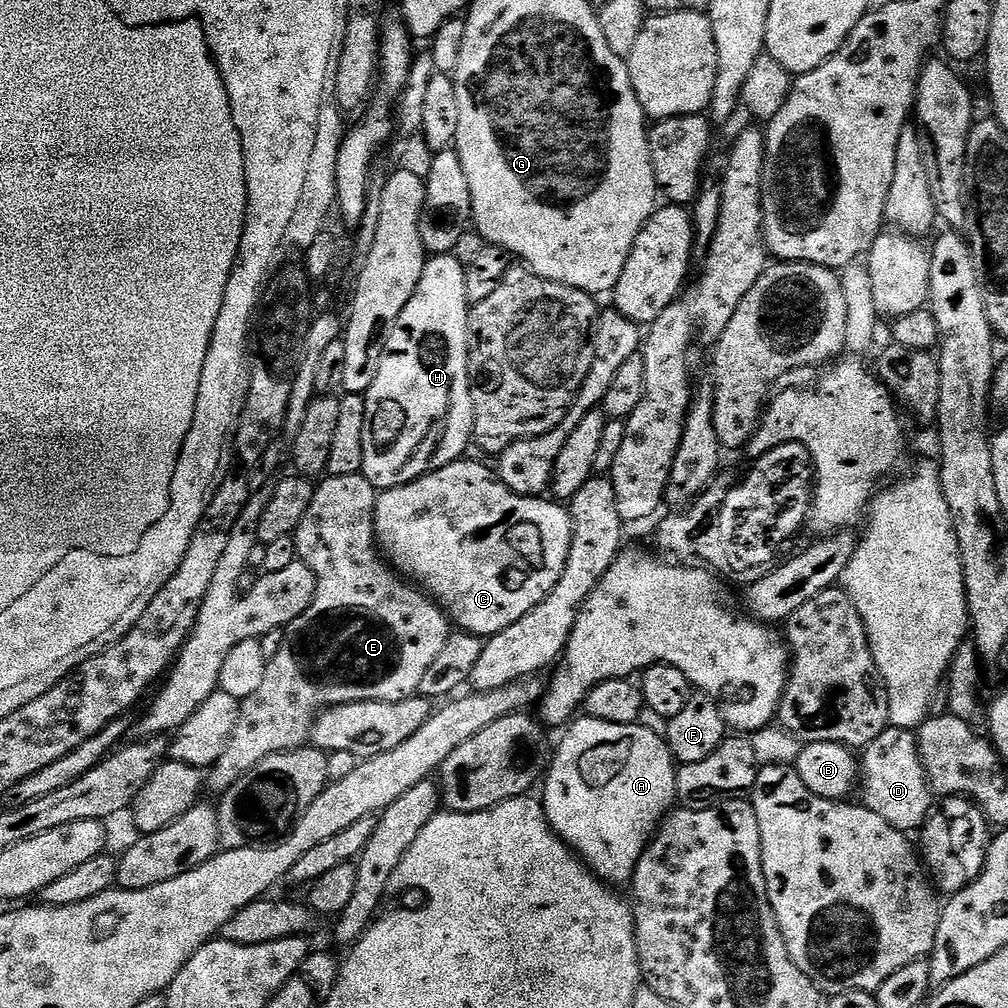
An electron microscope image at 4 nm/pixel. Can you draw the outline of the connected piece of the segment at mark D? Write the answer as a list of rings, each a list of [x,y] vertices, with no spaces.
[[[889,726],[862,752],[862,788],[864,784],[865,792],[863,807],[886,818],[890,826],[905,834],[922,829],[934,808],[934,793],[928,785],[928,775],[916,738],[915,731]]]

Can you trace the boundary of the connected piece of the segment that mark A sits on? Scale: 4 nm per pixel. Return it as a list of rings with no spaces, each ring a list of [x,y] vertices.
[[[587,718],[577,719],[575,722],[567,725],[564,737],[560,740],[560,745],[555,745],[554,755],[551,757],[548,770],[542,780],[542,803],[544,813],[548,819],[548,824],[557,834],[563,838],[568,847],[588,865],[591,871],[596,873],[599,880],[603,880],[609,886],[620,886],[616,884],[627,885],[632,879],[634,870],[642,858],[642,854],[648,848],[648,843],[656,834],[656,829],[660,827],[665,816],[673,811],[677,803],[676,798],[676,769],[678,767],[675,760],[672,759],[672,752],[668,749],[668,741],[659,732],[651,732],[643,724],[615,724],[614,722],[598,722]]]

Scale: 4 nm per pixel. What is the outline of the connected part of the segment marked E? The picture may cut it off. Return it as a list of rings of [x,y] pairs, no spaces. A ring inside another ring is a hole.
[[[362,474],[358,476],[328,476],[324,478],[321,484],[319,482],[315,485],[313,500],[294,533],[297,561],[306,565],[316,579],[314,602],[310,602],[310,606],[306,606],[306,614],[298,614],[298,618],[294,618],[294,622],[290,622],[288,627],[283,629],[284,637],[278,654],[268,660],[266,675],[262,677],[262,683],[258,686],[258,690],[254,690],[254,694],[250,694],[250,698],[240,701],[238,726],[234,726],[234,734],[230,734],[230,742],[226,742],[226,750],[222,750],[222,758],[218,758],[216,765],[207,773],[206,788],[209,793],[211,791],[216,792],[215,794],[227,792],[230,786],[234,786],[234,782],[238,782],[238,778],[242,778],[242,774],[246,774],[254,766],[258,766],[258,762],[262,762],[262,758],[266,758],[270,754],[289,752],[295,748],[305,747],[312,735],[312,727],[316,724],[316,717],[325,708],[333,708],[335,704],[349,704],[363,700],[402,702],[406,698],[417,695],[422,686],[422,677],[426,675],[426,669],[433,664],[434,658],[438,658],[442,646],[446,646],[446,638],[450,635],[450,621],[444,609],[419,587],[413,586],[407,579],[397,575],[386,563],[385,557],[376,543],[374,510],[376,509],[377,495],[376,487]]]

